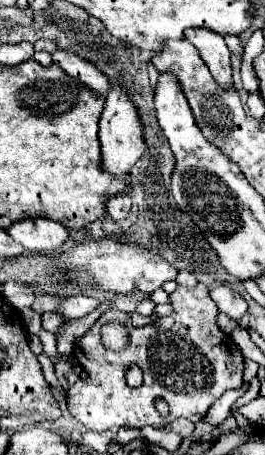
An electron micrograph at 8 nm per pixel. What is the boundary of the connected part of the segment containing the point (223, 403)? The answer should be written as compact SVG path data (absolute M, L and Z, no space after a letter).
M243 384L243 388L235 388L225 392L225 396L221 396L217 400L217 404L213 404L213 408L209 408L209 412L205 414L205 420L211 424L221 424L229 414L231 414L231 406L249 392L249 384Z

